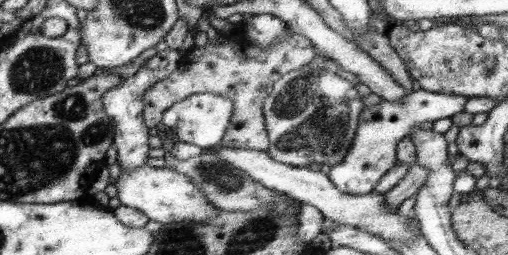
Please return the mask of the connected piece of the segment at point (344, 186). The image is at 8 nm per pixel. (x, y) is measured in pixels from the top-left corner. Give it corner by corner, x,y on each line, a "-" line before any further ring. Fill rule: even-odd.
417,88
400,101
382,100
379,104
369,106
361,114
357,132
344,160
330,168
328,174
331,182
345,194
362,195
373,191
381,177
398,161
396,146
400,140
409,136
412,128
419,127
423,122
451,118
464,110
467,101
468,96
427,92

